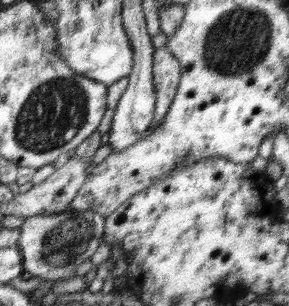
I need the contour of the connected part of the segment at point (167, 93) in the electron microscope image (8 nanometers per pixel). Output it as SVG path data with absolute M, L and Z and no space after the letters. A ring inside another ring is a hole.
M158 48L153 55L153 74L157 103L152 124L159 125L171 109L181 79L180 62L168 48Z

